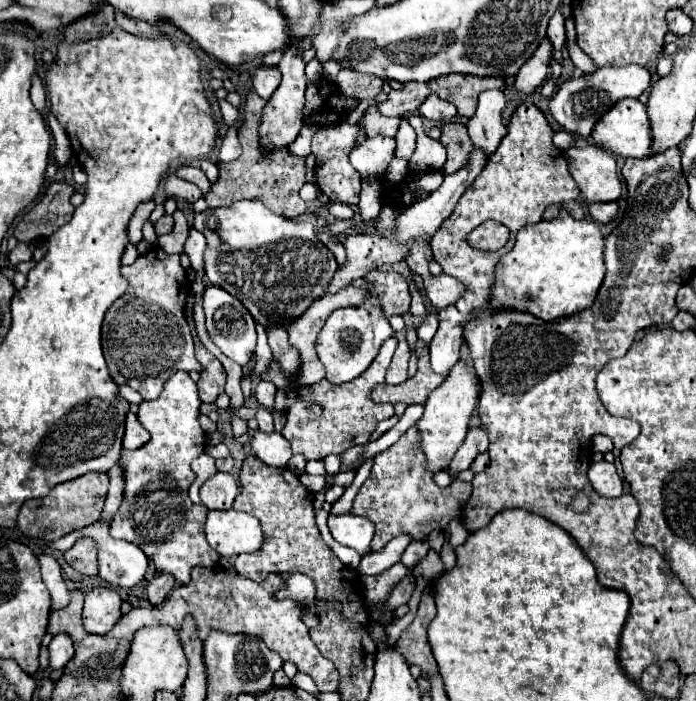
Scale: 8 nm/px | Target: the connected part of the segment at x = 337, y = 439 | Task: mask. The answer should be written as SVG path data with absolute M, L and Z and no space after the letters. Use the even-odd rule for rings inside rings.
M397 338L385 340L377 358L367 368L367 372L363 372L363 376L359 376L347 384L335 386L329 380L321 380L313 388L305 388L301 392L303 402L299 402L287 410L287 424L281 432L289 440L293 454L303 454L307 460L323 460L329 454L341 454L349 446L365 444L371 438L377 424L395 414L393 404L377 404L371 398L373 388L379 384L385 384L385 372L389 368L395 348L397 348ZM311 400L319 402L325 408L321 416L313 416L307 412L307 404Z

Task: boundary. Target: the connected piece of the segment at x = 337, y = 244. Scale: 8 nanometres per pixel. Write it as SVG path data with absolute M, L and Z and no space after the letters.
M321 230L319 234L319 240L335 254L335 258L337 258L337 264L341 266L343 262L347 262L347 254L345 254L345 248L343 248L343 242L341 242L341 236L337 236L337 234L331 234L329 230Z

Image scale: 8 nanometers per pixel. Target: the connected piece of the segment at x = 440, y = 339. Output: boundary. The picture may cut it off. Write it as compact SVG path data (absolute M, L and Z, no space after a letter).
M447 306L439 312L439 330L429 344L431 370L447 376L459 360L459 346L463 342L463 324L469 316L457 312L455 306Z

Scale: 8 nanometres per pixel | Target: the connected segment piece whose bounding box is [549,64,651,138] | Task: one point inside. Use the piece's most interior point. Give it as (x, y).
(580, 102)

